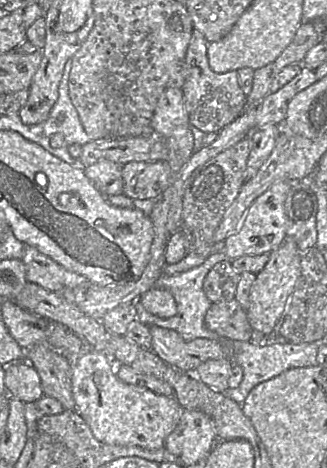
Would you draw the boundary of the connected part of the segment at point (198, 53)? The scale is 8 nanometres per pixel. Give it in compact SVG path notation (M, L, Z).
M194 29L185 58L187 76L181 90L191 127L205 133L218 133L247 108L248 95L238 84L237 71L216 73L210 68L207 57L208 44L203 35Z

